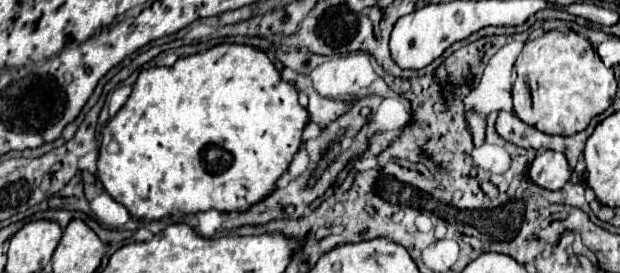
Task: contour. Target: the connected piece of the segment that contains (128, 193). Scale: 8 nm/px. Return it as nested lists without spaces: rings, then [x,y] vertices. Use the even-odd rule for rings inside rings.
[[[218,44],[206,52],[192,54],[188,58],[180,58],[170,68],[155,66],[140,72],[128,102],[120,108],[120,112],[114,118],[110,118],[110,122],[102,130],[102,146],[100,146],[100,156],[98,156],[98,178],[104,186],[104,190],[116,202],[120,202],[132,214],[132,218],[158,220],[158,218],[170,216],[174,212],[196,214],[196,212],[204,212],[210,208],[224,210],[224,212],[246,210],[252,204],[256,204],[258,200],[266,198],[274,190],[276,180],[288,170],[292,156],[298,152],[298,148],[302,144],[300,136],[302,136],[302,130],[306,124],[308,124],[308,112],[298,104],[298,92],[296,92],[294,84],[282,80],[280,70],[274,66],[274,62],[262,50],[256,50],[256,48],[244,46],[244,44]],[[112,140],[118,144],[116,154],[110,154],[106,150],[106,146]]]

